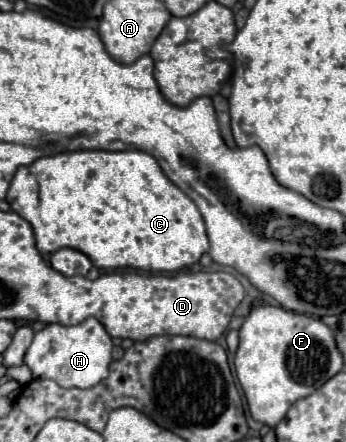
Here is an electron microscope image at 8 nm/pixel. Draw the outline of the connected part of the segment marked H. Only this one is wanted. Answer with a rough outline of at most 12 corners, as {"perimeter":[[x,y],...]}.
{"perimeter":[[97,318],[47,324],[25,354],[33,378],[91,388],[111,336]]}

